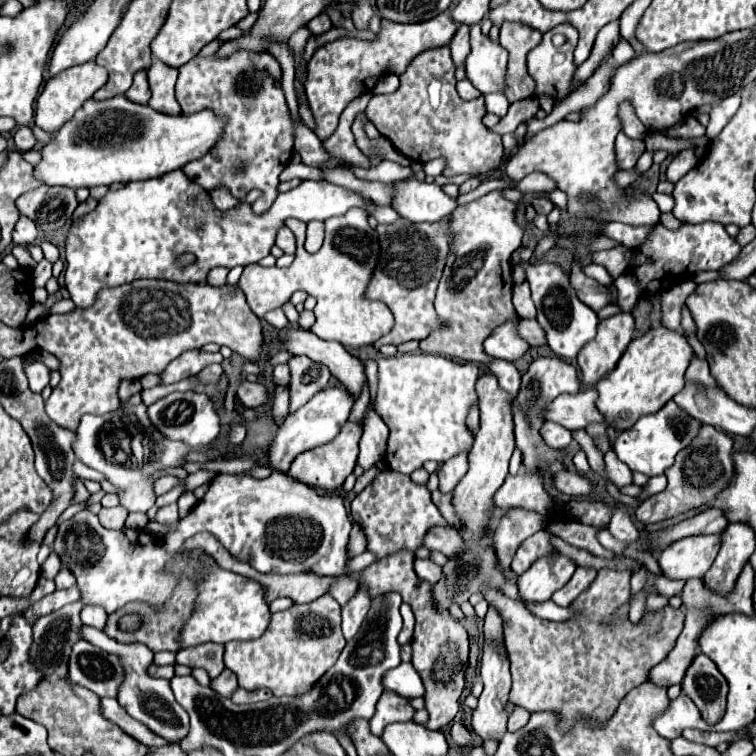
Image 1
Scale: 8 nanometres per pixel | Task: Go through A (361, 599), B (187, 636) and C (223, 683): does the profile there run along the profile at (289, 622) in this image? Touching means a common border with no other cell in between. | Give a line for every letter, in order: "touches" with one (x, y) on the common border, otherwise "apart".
A: touches (341, 626)
B: touches (253, 638)
C: touches (235, 676)

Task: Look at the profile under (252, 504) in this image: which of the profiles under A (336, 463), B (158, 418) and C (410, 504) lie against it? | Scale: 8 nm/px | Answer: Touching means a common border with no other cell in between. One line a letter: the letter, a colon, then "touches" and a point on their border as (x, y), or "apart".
A: touches (307, 484)
B: apart
C: touches (349, 514)

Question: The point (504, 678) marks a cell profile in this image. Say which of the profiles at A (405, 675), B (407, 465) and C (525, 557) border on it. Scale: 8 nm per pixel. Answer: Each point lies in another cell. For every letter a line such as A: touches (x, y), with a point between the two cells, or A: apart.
A: apart
B: apart
C: apart

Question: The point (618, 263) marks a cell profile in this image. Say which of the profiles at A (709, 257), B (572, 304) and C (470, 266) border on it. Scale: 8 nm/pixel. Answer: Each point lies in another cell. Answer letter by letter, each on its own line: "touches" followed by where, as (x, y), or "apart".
A: touches (629, 260)
B: apart
C: apart

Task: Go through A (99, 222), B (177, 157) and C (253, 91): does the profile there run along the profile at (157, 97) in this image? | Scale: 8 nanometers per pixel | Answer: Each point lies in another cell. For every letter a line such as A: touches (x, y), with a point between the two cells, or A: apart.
A: apart
B: touches (162, 112)
C: touches (175, 93)

